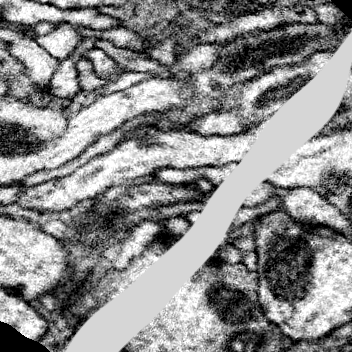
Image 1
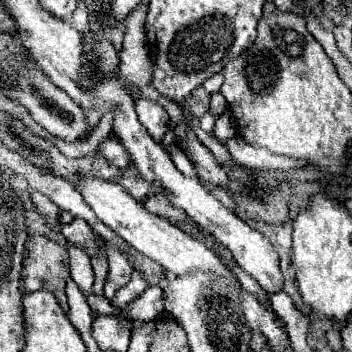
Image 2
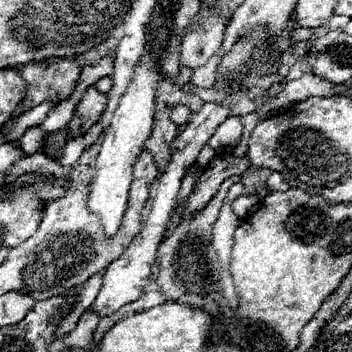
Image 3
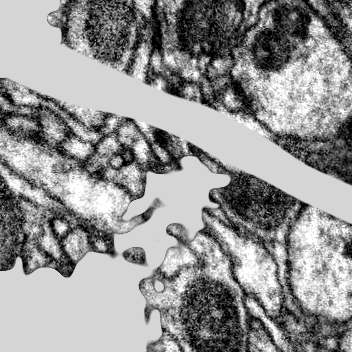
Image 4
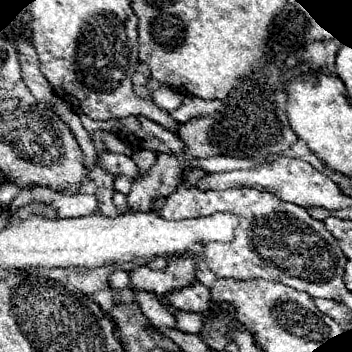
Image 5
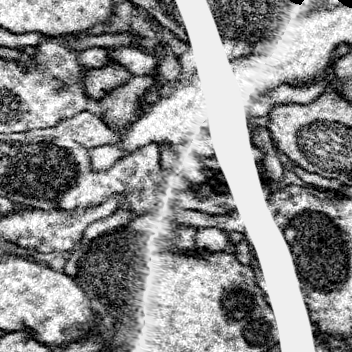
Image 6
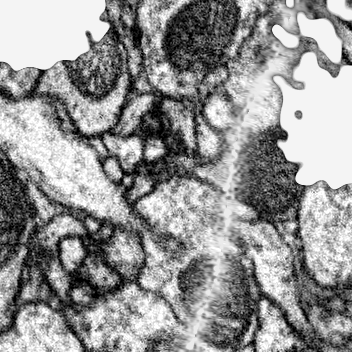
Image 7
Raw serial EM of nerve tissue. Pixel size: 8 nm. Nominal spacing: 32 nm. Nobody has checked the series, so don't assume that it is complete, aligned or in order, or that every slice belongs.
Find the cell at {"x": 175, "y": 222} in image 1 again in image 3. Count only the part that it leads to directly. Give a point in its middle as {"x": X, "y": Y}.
{"x": 243, "y": 206}

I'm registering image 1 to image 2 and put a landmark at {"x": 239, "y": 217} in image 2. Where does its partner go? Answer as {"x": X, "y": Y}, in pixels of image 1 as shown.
{"x": 92, "y": 198}

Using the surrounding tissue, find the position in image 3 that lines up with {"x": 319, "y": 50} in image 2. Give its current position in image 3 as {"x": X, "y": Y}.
{"x": 341, "y": 272}

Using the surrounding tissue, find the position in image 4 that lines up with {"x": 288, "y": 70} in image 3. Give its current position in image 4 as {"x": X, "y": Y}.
{"x": 125, "y": 7}

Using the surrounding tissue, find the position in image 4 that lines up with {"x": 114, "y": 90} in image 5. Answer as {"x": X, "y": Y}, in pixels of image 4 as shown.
{"x": 195, "y": 51}

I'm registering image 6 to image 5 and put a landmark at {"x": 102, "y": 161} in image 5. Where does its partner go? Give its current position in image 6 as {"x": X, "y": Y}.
{"x": 265, "y": 149}

